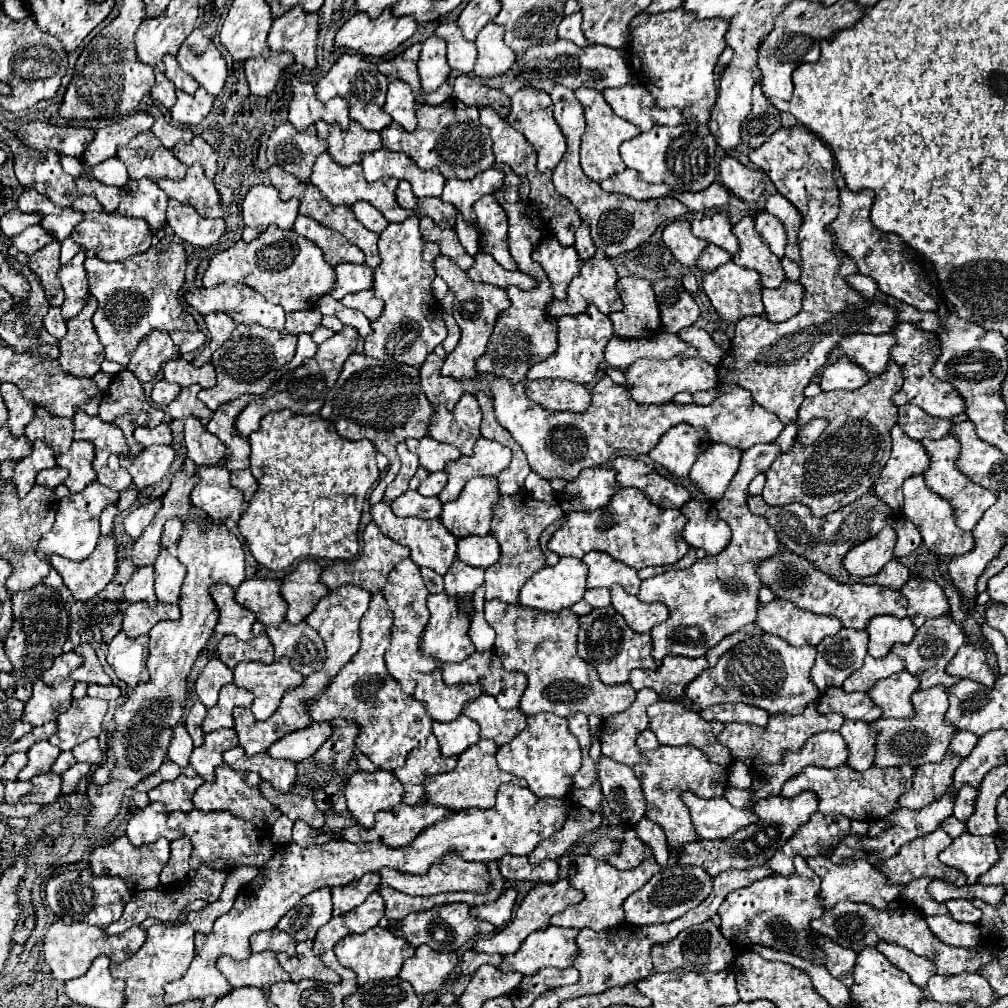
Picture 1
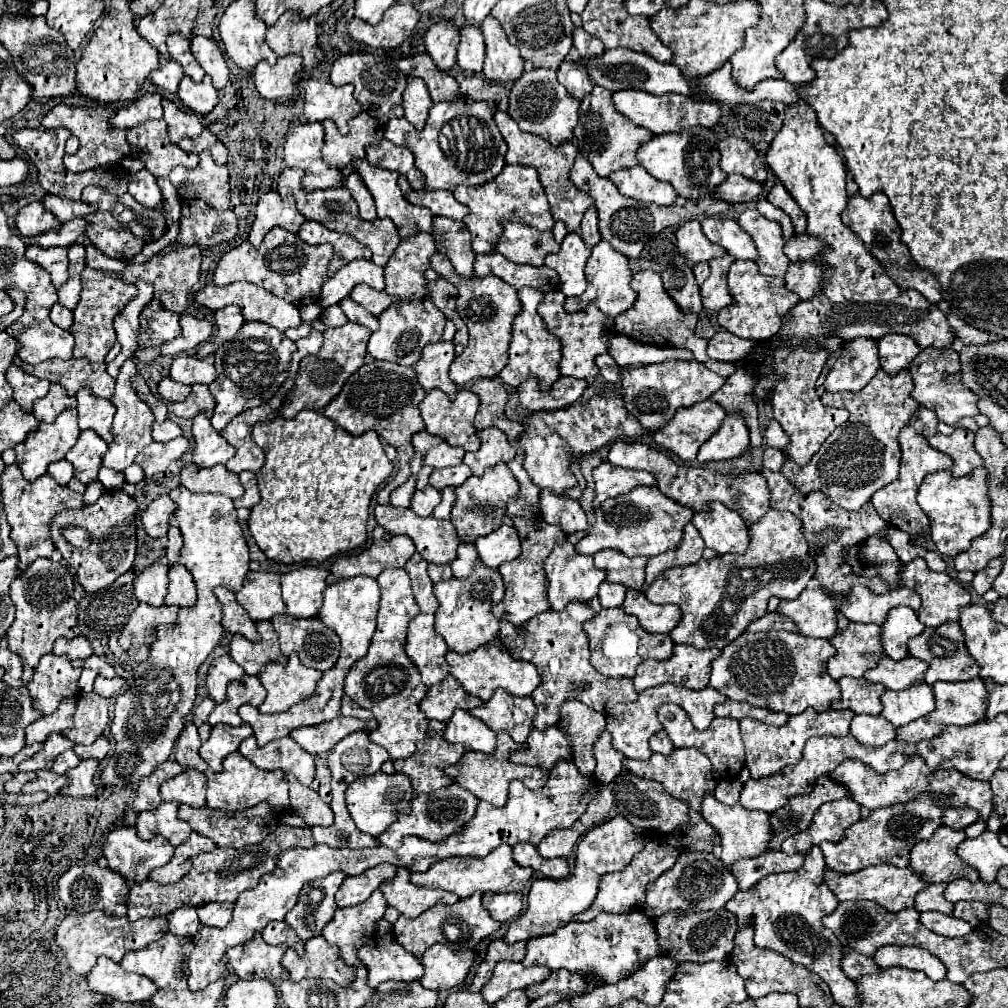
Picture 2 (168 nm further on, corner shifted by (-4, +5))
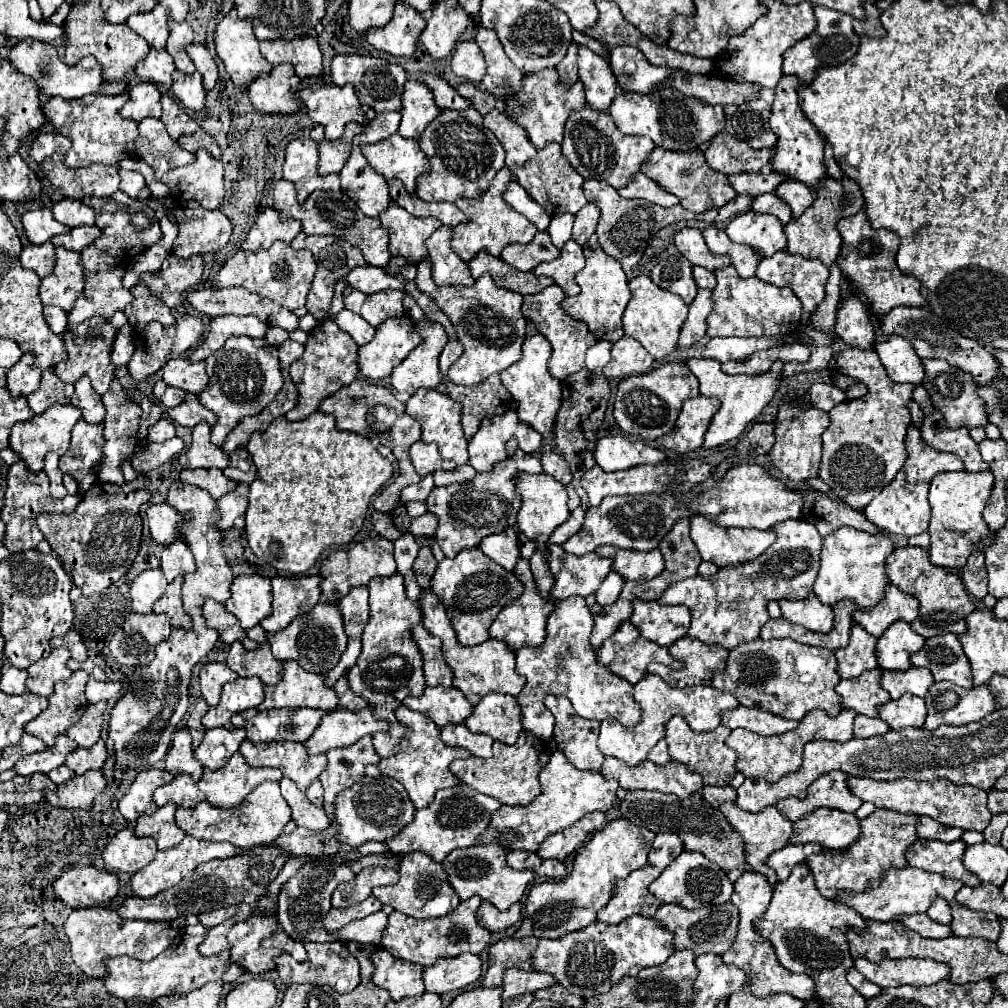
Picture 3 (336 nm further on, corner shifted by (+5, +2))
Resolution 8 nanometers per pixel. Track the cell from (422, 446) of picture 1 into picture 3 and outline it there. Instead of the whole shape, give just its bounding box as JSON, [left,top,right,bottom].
[410,441,456,477]

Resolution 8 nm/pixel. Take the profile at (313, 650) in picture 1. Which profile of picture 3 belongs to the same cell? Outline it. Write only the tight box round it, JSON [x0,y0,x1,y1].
[268,601,348,673]

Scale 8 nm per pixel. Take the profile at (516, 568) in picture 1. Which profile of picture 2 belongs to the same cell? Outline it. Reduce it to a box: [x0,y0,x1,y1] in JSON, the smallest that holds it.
[493,514,565,626]

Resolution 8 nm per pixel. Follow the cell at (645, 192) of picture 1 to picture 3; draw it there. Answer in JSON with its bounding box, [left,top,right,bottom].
[618,171,678,207]

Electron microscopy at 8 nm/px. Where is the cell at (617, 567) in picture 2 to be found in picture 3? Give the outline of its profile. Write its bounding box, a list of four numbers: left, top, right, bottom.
[596,545,664,581]

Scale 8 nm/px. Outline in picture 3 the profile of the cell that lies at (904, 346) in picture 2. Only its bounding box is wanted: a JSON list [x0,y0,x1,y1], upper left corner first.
[874,335,924,385]

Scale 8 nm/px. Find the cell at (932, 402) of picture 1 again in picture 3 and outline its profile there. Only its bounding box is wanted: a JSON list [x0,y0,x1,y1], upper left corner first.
[922,359,988,429]

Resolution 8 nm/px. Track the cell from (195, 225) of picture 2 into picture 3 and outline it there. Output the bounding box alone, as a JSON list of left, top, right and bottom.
[172,201,232,259]

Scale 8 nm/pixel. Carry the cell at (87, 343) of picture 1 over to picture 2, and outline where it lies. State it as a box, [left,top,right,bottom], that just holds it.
[71,268,137,362]

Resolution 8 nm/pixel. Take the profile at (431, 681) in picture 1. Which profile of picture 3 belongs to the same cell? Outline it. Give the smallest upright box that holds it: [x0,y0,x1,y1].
[402,687,474,729]

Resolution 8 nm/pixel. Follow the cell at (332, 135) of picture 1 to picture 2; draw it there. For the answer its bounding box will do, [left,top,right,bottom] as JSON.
[321,112,383,168]

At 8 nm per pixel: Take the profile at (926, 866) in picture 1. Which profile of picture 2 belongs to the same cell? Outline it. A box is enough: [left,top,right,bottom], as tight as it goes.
[911,826,979,882]

